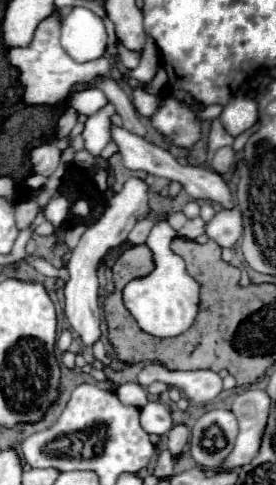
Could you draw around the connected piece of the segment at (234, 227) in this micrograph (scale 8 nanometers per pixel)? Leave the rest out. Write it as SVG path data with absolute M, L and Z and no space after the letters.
M237 207L219 209L213 215L213 219L207 223L207 237L219 243L221 247L233 247L241 237L241 233L243 233L243 225Z

